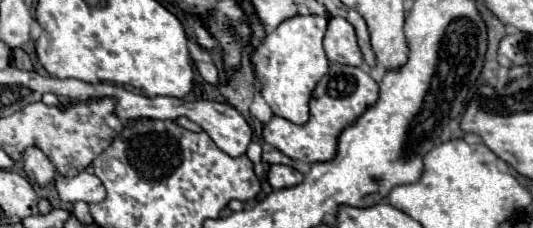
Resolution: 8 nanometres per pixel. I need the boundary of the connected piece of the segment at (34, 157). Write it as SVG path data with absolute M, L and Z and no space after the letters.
M28 146L24 150L24 170L28 174L30 180L34 180L40 186L46 186L48 182L54 180L56 176L56 168L54 164L46 158L46 154L36 148L36 146Z

